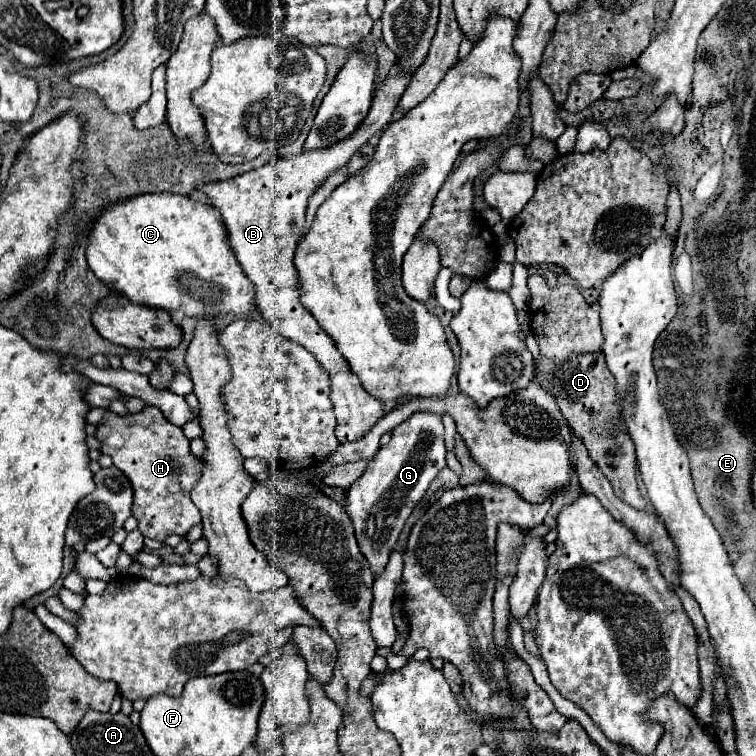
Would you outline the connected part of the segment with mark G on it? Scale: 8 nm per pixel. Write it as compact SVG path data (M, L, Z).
M417 412L393 428L389 444L377 450L377 454L367 462L365 472L351 484L345 502L347 516L355 526L357 544L375 574L385 570L405 520L413 512L415 504L423 498L431 480L447 466L445 454L441 416Z

